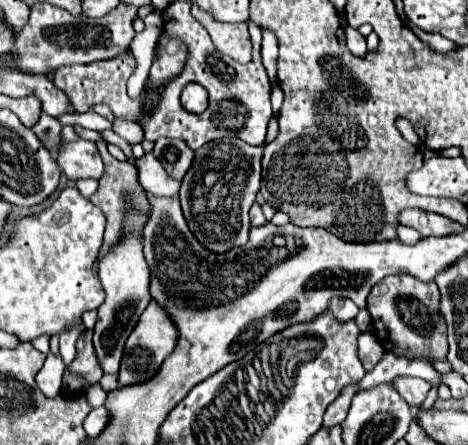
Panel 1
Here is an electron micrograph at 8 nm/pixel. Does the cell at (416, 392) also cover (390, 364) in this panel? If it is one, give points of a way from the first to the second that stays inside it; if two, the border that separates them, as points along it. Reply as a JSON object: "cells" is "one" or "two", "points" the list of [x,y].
{"cells":"two","points":[[393,381],[397,377],[416,377],[421,378],[422,380],[427,380],[429,383],[432,383],[433,385]]}

